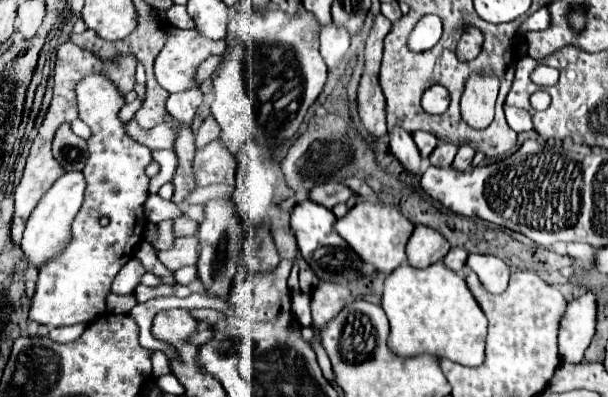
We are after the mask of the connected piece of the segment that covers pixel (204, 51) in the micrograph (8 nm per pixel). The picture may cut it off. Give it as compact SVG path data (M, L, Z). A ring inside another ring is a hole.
M168 27L168 39L164 49L160 51L160 55L156 57L156 79L158 83L168 91L168 93L178 93L192 88L195 85L195 77L198 65L214 55L214 53L224 53L226 51L226 43L224 41L212 41L202 37L198 31L194 29L178 29L178 27Z

